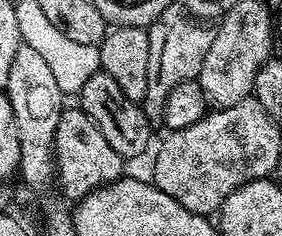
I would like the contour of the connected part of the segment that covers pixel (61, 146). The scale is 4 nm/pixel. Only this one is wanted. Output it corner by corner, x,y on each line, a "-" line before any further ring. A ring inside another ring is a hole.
73,105
73,108
64,108
55,129
55,141
53,142
53,158
55,160
55,175
61,179
61,187
70,201
83,198
91,193
102,183
114,183
122,178
123,160
107,141
103,141
103,133
95,125
93,119
87,117
84,110

